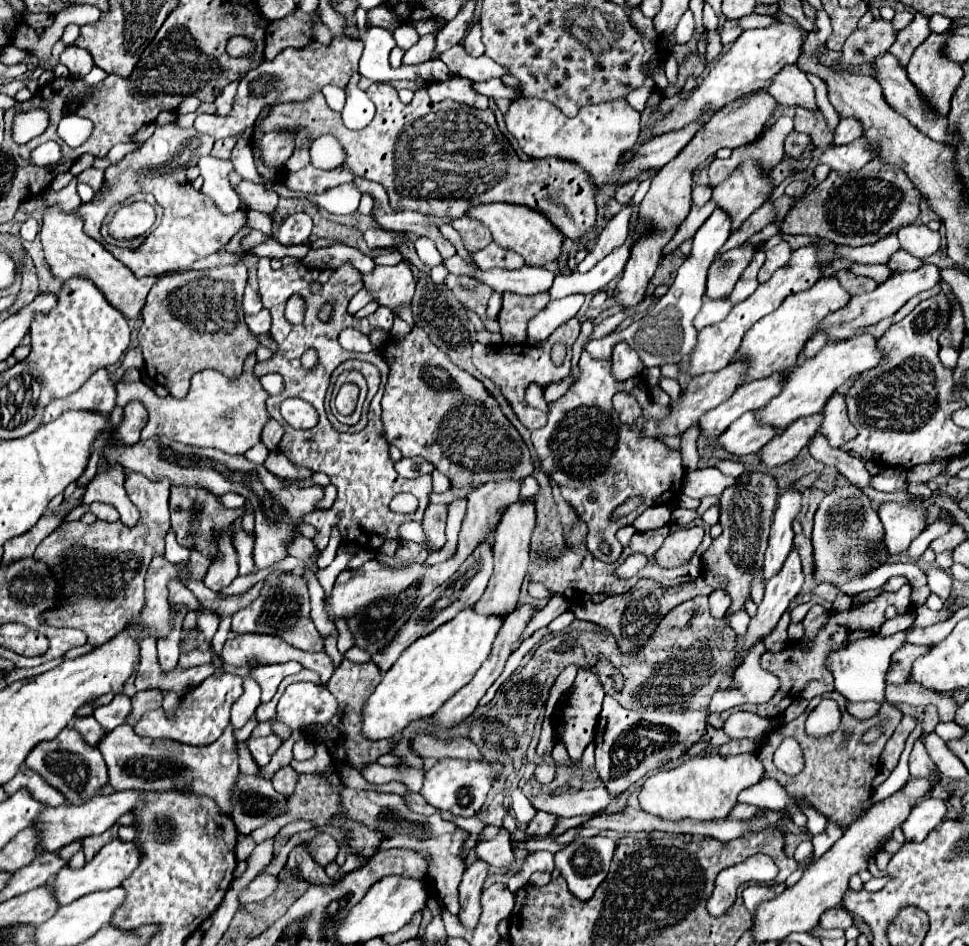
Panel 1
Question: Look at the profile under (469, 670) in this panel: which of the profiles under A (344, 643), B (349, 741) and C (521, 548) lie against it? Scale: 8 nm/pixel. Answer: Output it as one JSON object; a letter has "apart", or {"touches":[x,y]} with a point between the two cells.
{"A":"apart","B":{"touches":[362,716]},"C":{"touches":[487,614]}}

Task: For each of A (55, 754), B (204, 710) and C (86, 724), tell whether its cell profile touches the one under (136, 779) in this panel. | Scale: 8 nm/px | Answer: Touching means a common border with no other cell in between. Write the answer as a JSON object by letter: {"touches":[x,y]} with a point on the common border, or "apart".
{"A":{"touches":[105,763]},"B":{"touches":[177,740]},"C":{"touches":[101,738]}}

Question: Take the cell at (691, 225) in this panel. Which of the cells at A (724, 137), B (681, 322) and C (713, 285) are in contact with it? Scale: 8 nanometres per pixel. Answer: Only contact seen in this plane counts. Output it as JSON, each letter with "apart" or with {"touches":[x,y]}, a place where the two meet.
{"A":{"touches":[677,229]},"B":{"touches":[702,223]},"C":"apart"}

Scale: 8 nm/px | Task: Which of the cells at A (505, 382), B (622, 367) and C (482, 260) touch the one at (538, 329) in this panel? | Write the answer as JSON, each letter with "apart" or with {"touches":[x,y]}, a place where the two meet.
{"A":{"touches":[560,325]},"B":"apart","C":"apart"}

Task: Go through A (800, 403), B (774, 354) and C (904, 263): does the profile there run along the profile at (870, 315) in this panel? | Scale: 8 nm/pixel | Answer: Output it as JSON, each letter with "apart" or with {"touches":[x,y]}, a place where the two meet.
{"A":{"touches":[846,339]},"B":{"touches":[832,313]},"C":{"touches":[908,270]}}

